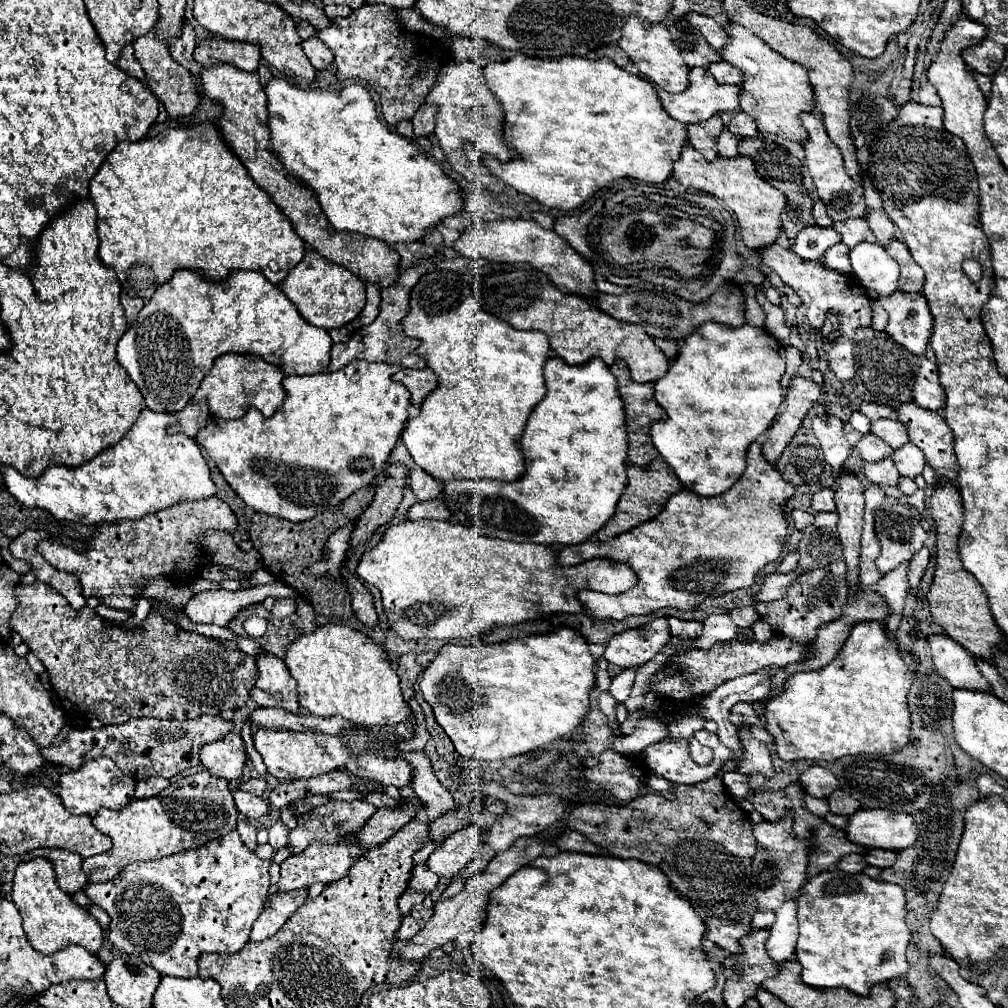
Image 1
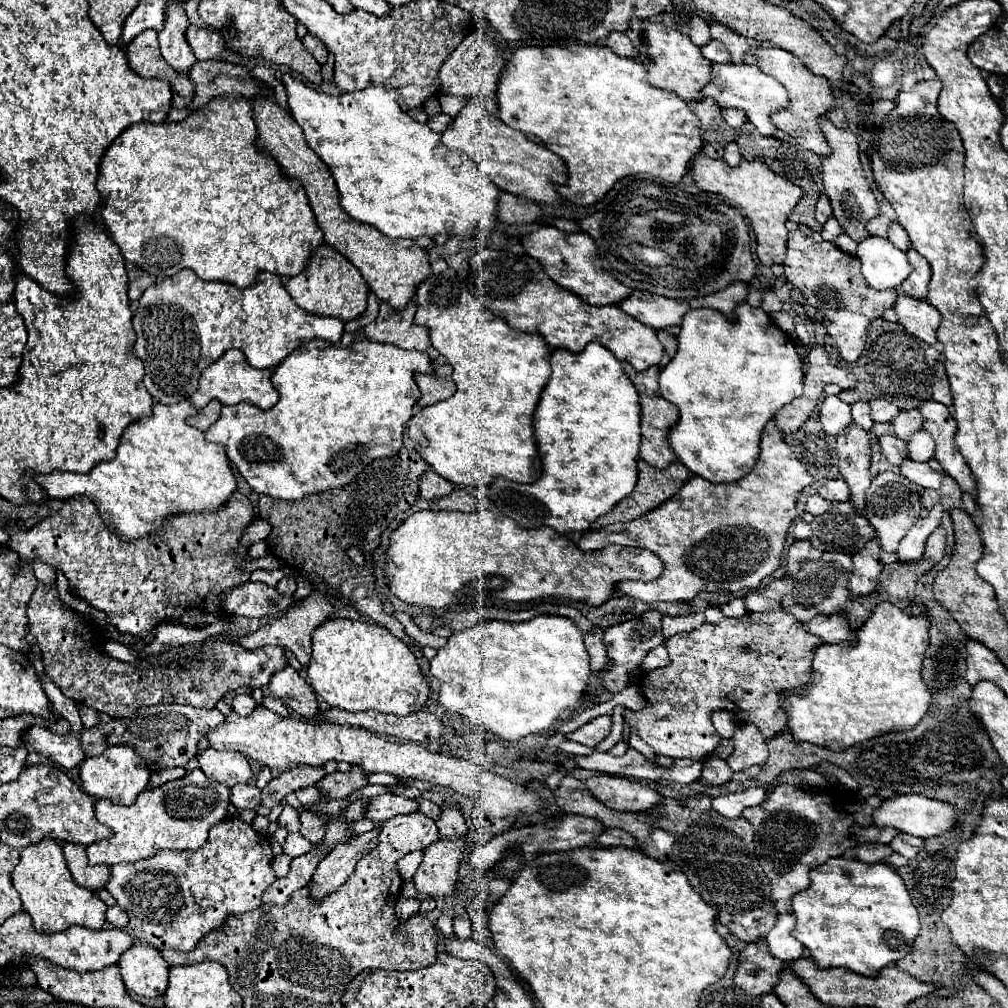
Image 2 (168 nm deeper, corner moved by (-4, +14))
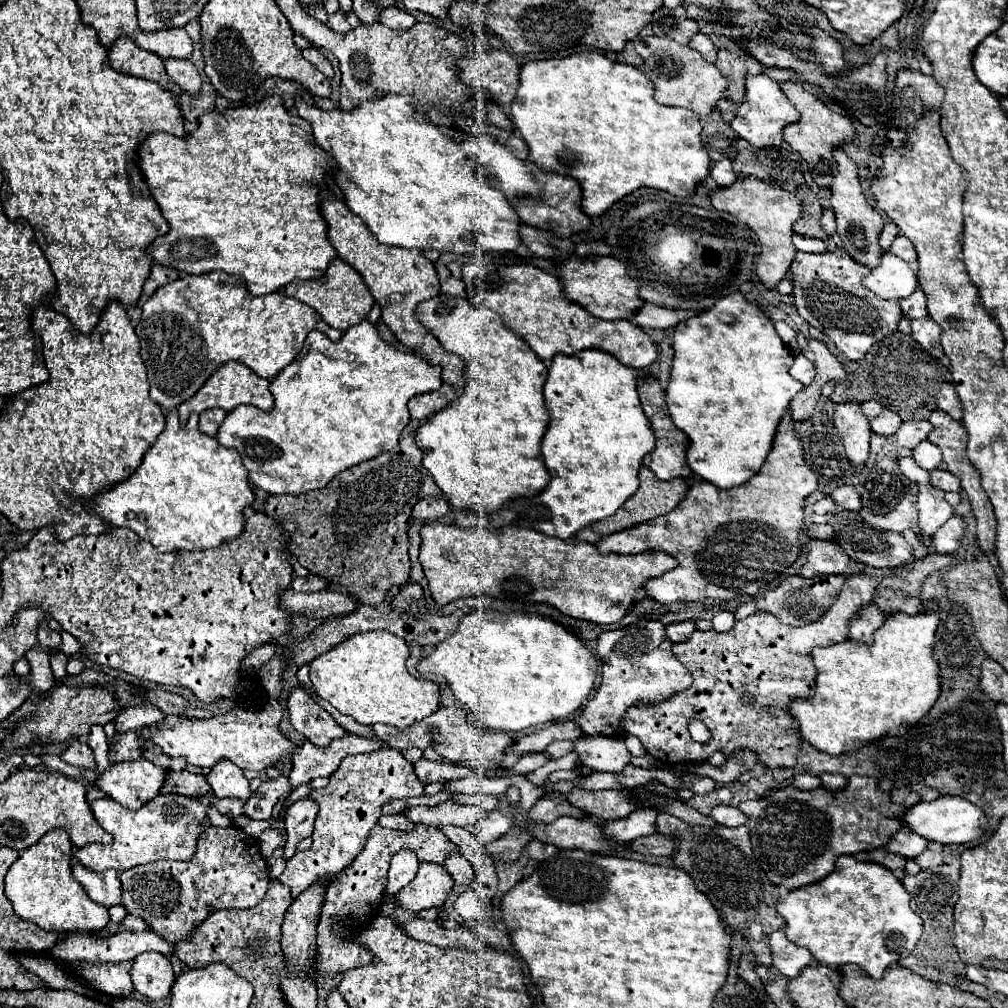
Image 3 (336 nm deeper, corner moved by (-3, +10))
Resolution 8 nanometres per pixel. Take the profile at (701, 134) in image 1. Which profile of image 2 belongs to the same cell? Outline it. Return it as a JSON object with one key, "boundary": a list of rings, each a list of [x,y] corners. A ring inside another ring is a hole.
{"boundary":[[[710,98],[694,104],[694,114],[702,122],[702,150],[712,158],[722,158],[724,146],[734,140],[734,130],[724,122],[720,110]]]}

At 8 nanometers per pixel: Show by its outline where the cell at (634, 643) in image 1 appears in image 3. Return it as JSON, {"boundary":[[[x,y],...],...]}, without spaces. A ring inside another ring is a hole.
{"boundary":[[[649,620],[641,628],[627,628],[627,636],[625,628],[603,632],[597,638],[595,650],[603,662],[601,684],[597,688],[597,694],[583,708],[583,714],[575,718],[579,730],[587,736],[625,738],[627,734],[621,728],[621,720],[631,706],[661,704],[693,684],[689,670],[683,668],[683,664],[671,652],[671,640],[665,634],[665,626],[657,620]]]}

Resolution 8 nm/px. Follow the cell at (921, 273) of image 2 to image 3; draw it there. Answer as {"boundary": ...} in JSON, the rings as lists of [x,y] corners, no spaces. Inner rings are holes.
{"boundary":[[[921,288],[915,290],[915,294],[911,294],[911,298],[903,298],[899,300],[899,306],[903,310],[903,316],[909,320],[915,318],[927,318],[927,304],[925,304],[925,294],[921,292]]]}

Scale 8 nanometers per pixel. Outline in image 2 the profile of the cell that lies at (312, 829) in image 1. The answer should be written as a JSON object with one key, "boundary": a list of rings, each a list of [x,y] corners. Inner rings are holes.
{"boundary":[[[386,792],[386,794],[370,798],[370,802],[364,810],[364,818],[378,824],[378,822],[386,822],[392,816],[408,814],[408,812],[414,812],[414,810],[418,810],[418,804],[414,800]]]}

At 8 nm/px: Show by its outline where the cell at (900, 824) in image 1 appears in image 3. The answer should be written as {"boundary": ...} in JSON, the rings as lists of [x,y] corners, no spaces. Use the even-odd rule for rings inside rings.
{"boundary":[[[941,796],[933,802],[919,802],[903,814],[901,822],[905,826],[911,826],[911,830],[915,830],[917,834],[923,834],[923,838],[939,842],[939,844],[973,842],[973,840],[981,838],[985,834],[985,830],[989,828],[985,812],[979,806],[975,806],[969,800],[959,798],[959,796]]]}

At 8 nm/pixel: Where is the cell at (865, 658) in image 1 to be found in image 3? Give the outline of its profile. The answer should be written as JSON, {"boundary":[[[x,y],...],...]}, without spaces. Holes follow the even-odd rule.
{"boundary":[[[895,612],[887,624],[875,630],[873,644],[845,640],[827,648],[815,648],[815,696],[791,704],[791,714],[801,724],[803,740],[835,756],[859,750],[889,734],[905,734],[907,726],[917,724],[941,694],[941,668],[933,654],[937,624],[937,612],[915,616]]]}

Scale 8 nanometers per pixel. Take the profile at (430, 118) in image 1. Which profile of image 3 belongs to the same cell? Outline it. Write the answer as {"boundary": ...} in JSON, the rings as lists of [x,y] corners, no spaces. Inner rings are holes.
{"boundary":[[[491,50],[483,58],[467,54],[459,60],[459,70],[467,86],[489,90],[501,106],[513,102],[519,86],[519,64],[505,50]]]}

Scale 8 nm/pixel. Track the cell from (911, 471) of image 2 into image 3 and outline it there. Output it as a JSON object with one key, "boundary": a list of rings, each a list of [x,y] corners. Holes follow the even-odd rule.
{"boundary":[[[931,470],[931,482],[935,482],[935,486],[939,486],[945,492],[961,492],[961,482],[957,476],[953,476],[947,470]]]}

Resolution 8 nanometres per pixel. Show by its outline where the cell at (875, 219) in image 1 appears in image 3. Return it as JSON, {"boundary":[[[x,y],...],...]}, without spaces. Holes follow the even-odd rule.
{"boundary":[[[903,236],[895,238],[895,242],[891,244],[891,248],[889,248],[889,250],[891,250],[895,256],[903,258],[905,262],[909,262],[909,264],[917,262],[917,254],[915,254],[915,248],[913,248],[911,240],[907,240],[907,238],[903,238]]]}

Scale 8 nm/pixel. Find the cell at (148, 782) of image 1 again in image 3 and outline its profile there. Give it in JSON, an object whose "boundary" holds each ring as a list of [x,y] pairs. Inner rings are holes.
{"boundary":[[[181,770],[181,772],[169,772],[161,794],[181,794],[181,796],[189,796],[189,798],[209,796],[211,798],[213,790],[203,774],[193,774],[193,772]]]}

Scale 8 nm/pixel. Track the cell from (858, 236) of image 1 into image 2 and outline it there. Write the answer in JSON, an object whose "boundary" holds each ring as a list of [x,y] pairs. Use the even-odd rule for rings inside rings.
{"boundary":[[[878,214],[876,218],[872,218],[868,224],[866,224],[866,230],[870,232],[870,234],[876,234],[876,236],[888,236],[888,226],[890,226],[890,220],[888,220],[888,216],[884,216],[884,214]]]}

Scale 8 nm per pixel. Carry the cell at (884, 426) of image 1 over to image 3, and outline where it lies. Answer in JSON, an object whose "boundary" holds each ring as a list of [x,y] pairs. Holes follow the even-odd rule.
{"boundary":[[[903,422],[901,428],[897,430],[897,444],[905,448],[915,448],[919,442],[927,440],[929,432],[933,430],[931,422]]]}

